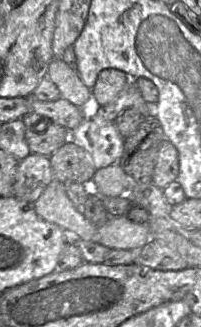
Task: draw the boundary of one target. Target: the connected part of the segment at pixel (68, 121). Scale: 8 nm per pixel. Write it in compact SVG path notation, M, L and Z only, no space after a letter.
M31 97L31 111L51 119L69 131L85 120L81 109L64 98L48 102Z

